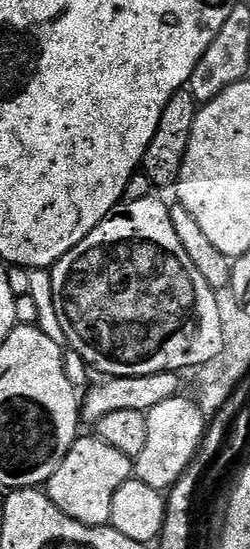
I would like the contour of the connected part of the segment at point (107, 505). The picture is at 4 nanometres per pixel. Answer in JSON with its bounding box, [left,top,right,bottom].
[47,435,134,526]

